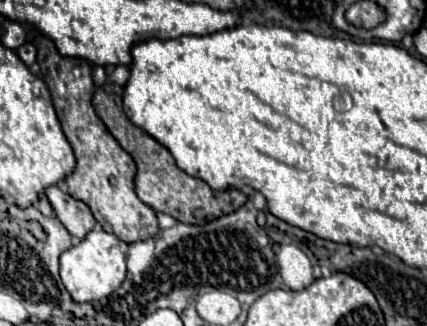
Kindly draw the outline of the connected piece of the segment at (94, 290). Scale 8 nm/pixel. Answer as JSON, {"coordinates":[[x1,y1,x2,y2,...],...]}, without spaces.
{"coordinates":[[101,228,91,230,87,238,81,240,79,246,73,246,67,252,63,252,61,254,61,280,67,292,71,294,73,302,93,302,93,300,111,296,121,286,127,274,125,254,127,254,127,244]]}

